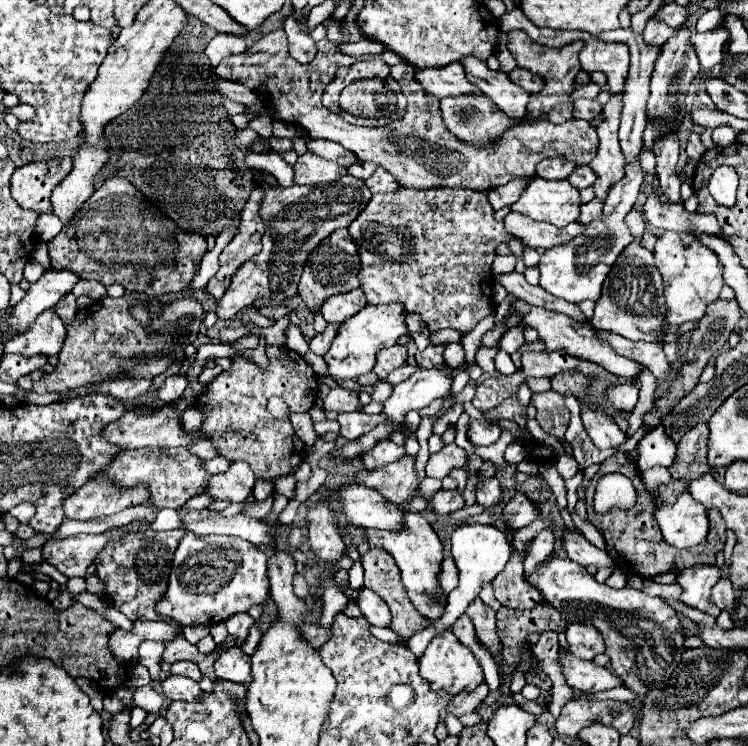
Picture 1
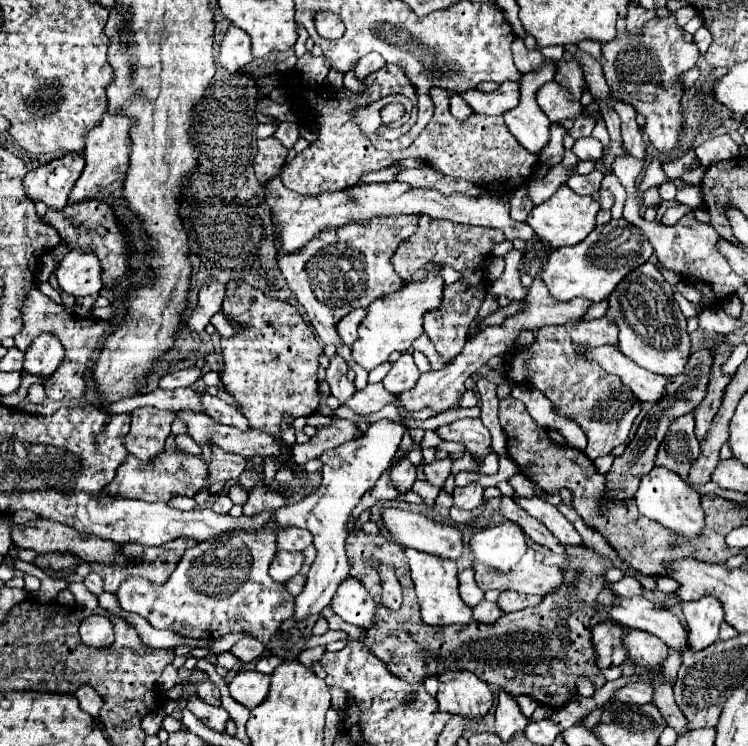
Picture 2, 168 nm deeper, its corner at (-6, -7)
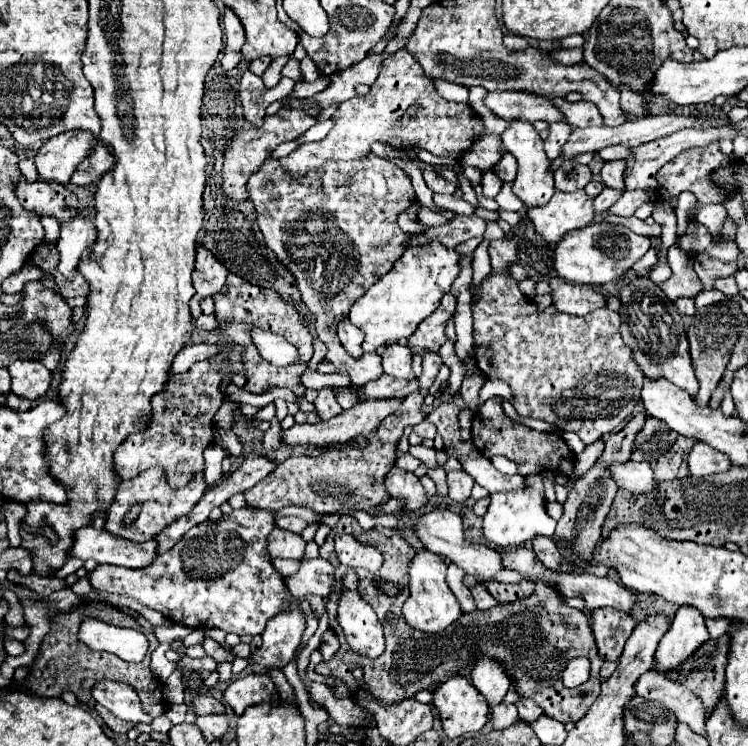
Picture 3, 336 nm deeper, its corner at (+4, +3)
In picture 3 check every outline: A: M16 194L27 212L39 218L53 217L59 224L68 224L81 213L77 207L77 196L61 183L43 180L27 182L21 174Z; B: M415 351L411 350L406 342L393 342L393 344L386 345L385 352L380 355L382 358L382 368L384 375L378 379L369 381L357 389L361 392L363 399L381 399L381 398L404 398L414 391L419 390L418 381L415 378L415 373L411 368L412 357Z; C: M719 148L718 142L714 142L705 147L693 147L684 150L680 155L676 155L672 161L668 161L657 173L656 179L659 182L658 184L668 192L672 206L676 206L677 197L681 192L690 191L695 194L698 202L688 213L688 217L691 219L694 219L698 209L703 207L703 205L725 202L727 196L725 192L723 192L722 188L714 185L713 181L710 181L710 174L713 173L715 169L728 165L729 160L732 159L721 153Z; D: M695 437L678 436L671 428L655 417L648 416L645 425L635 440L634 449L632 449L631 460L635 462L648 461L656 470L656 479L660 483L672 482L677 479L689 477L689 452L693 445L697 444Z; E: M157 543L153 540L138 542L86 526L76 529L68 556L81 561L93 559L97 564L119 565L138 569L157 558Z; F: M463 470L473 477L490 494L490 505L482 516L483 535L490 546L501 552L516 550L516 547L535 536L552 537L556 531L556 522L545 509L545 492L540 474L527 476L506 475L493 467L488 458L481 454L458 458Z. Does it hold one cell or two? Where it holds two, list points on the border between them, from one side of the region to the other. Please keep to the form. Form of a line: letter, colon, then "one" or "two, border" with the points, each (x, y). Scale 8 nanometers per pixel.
A: one
B: two, border (384, 374), (398, 379), (415, 379)
C: one
D: two, border (678, 436), (666, 451), (653, 465)
E: one
F: two, border (524, 476), (524, 486), (522, 488), (516, 491), (493, 492), (490, 494)

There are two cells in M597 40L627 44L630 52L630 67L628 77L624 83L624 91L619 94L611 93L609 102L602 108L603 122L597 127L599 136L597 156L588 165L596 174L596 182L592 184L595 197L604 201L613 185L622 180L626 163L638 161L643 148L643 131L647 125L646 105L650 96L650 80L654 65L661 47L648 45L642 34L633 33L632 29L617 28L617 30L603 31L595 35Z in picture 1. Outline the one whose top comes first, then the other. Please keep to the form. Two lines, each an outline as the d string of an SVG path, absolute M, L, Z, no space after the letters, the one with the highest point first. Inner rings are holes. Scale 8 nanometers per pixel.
M617 28L617 30L603 31L595 35L597 40L627 44L630 52L630 67L628 70L628 77L624 83L624 102L622 104L622 111L620 116L620 128L618 130L618 140L623 157L626 163L630 161L638 161L643 148L643 131L647 125L646 105L650 96L650 80L654 70L654 65L658 55L660 55L661 47L654 47L648 45L643 39L642 34L633 33L632 29Z
M624 91L611 96L602 108L603 122L597 127L599 136L597 156L588 165L596 174L596 182L592 184L595 197L604 201L613 185L622 180L626 159L621 151L618 130L624 102Z

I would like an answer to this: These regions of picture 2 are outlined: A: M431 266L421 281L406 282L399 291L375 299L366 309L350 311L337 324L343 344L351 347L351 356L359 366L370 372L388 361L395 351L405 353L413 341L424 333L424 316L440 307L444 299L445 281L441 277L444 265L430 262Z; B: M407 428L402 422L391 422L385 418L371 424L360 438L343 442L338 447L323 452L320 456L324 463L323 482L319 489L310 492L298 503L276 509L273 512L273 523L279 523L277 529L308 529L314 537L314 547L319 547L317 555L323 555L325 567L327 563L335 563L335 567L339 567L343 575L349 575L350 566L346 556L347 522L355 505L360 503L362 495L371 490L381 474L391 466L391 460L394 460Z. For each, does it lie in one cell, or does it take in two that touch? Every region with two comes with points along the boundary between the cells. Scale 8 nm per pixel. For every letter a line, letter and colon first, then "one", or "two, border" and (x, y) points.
A: two, border (366, 309), (366, 314), (357, 327), (358, 338), (350, 346)
B: one

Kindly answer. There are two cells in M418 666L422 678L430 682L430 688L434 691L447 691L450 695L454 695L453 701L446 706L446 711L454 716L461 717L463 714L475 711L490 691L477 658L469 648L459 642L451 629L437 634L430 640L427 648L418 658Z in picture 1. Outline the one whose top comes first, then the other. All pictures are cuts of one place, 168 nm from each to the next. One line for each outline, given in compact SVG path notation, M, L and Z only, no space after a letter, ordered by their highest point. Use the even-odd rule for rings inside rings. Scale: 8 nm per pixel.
M451 629L437 634L423 654L418 658L419 673L430 682L434 691L447 691L450 695L460 694L462 691L472 691L484 680L483 669L469 648L463 646L455 637Z
M483 680L474 690L464 690L460 694L454 695L453 701L446 706L446 711L457 717L473 712L480 702L484 700L489 691L489 686Z

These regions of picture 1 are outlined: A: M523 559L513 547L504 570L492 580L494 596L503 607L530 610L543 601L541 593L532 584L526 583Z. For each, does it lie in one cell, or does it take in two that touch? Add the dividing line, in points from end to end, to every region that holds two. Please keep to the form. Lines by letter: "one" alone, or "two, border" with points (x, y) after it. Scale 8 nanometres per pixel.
A: one

